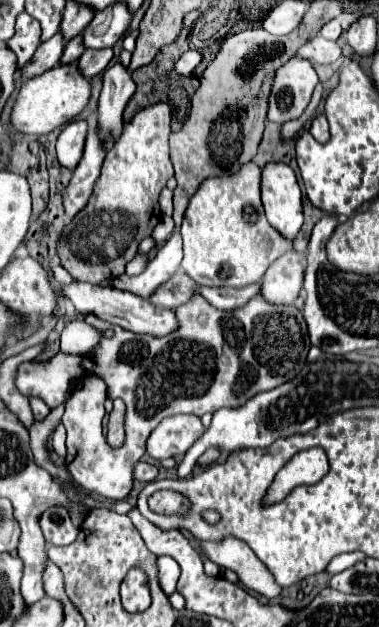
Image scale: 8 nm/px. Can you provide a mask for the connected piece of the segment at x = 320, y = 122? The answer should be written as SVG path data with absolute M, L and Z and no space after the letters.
M321 114L321 116L315 116L311 120L311 126L309 126L309 132L319 140L319 142L327 142L329 138L329 124L327 124L327 118Z

